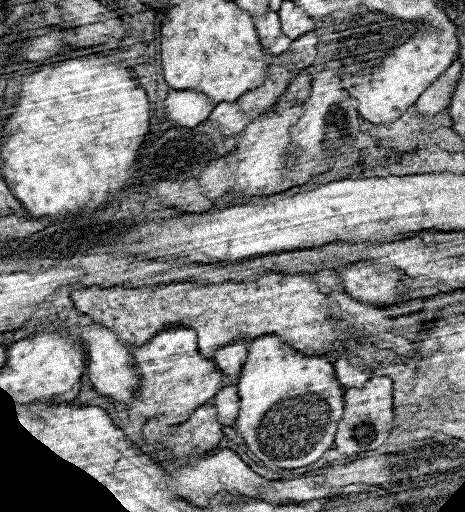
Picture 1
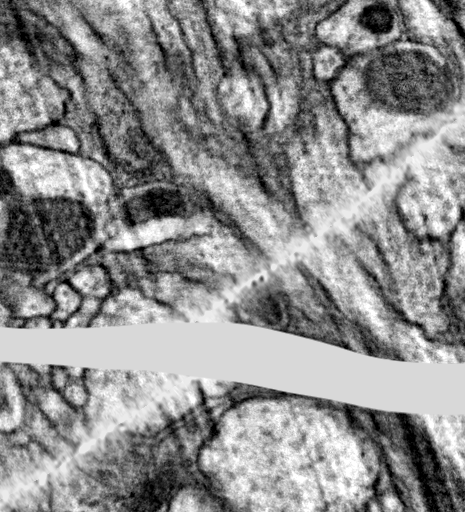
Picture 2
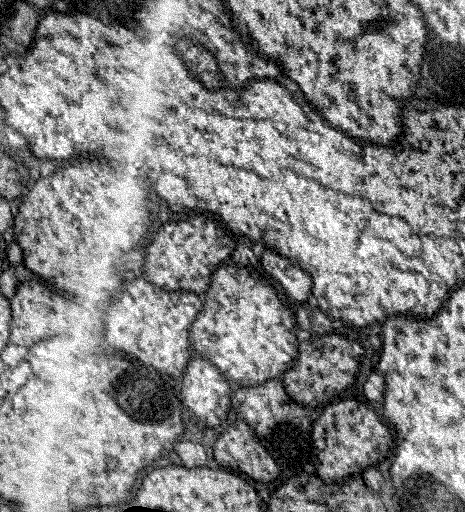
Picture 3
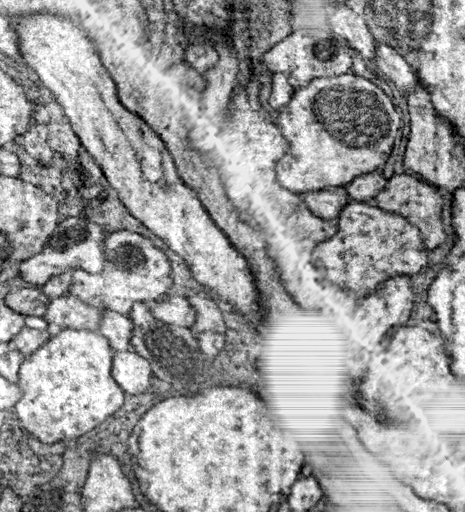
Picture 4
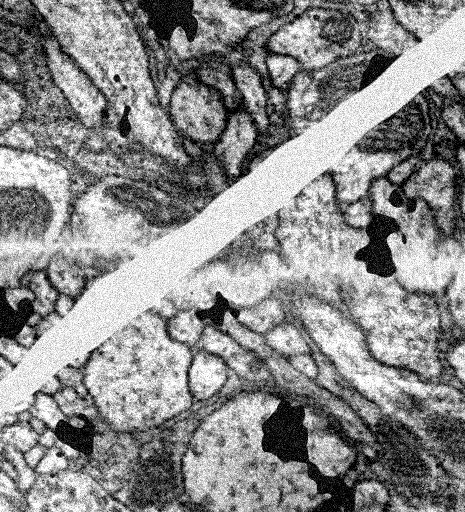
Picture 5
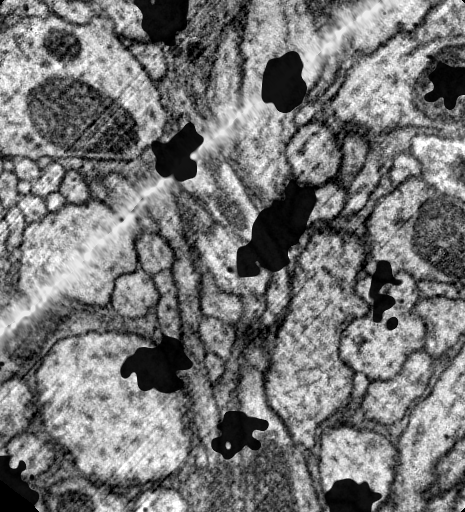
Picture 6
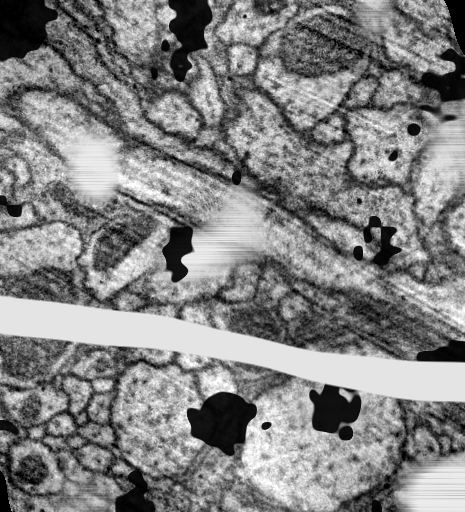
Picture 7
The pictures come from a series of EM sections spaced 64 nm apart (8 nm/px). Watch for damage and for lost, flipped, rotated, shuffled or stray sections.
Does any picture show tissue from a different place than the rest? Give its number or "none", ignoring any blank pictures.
3

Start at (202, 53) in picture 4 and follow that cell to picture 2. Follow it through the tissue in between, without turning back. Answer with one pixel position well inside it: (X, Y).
(280, 54)

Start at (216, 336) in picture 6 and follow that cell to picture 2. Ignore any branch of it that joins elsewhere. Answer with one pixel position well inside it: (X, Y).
(289, 279)

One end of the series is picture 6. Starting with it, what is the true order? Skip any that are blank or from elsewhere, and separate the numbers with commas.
6, 5, 2, 7, 1, 4

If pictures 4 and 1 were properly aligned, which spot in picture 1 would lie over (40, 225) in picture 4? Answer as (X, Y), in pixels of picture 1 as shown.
(364, 98)

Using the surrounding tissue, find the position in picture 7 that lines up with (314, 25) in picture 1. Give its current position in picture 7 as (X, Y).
(63, 379)

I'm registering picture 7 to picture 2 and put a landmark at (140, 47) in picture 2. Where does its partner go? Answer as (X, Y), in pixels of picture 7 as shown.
(62, 114)

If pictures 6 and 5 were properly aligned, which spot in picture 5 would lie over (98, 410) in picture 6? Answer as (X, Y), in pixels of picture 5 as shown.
(254, 480)

